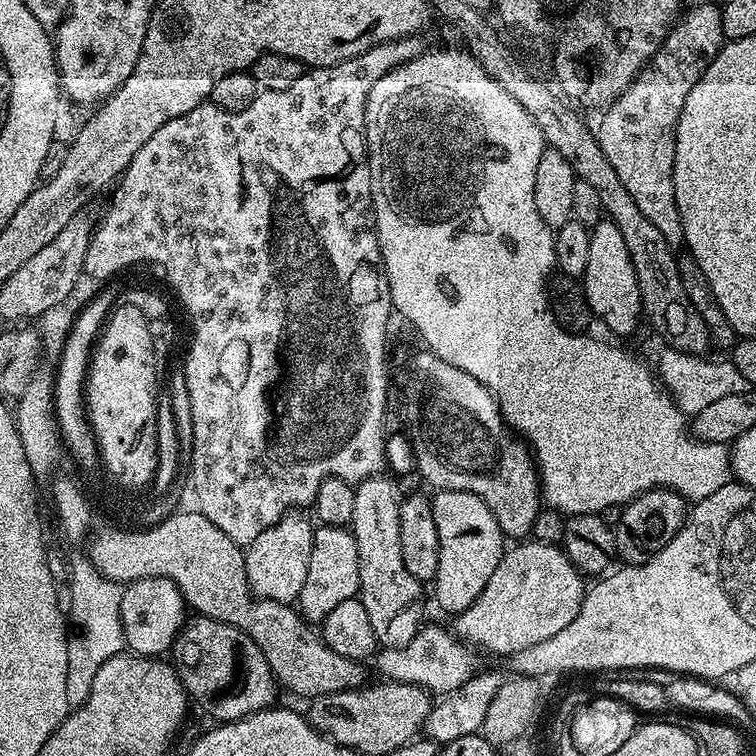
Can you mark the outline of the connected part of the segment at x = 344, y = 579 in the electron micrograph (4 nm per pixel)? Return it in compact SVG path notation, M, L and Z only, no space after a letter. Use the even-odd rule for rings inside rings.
M326 524L312 534L310 566L306 566L306 582L298 597L298 611L309 622L322 622L338 602L357 599L360 590L358 546L347 527Z

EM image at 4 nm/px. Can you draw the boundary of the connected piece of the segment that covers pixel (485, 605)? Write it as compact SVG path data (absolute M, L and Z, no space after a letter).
M539 542L517 544L520 544L517 548L509 547L505 551L504 557L498 562L498 570L494 570L494 574L490 574L490 582L486 582L486 590L478 594L478 598L466 611L455 613L454 616L455 635L477 649L485 648L486 651L504 658L512 657L518 650L526 650L526 646L538 646L538 642L554 638L558 630L566 630L566 626L574 622L586 591L585 577L570 562L563 547Z

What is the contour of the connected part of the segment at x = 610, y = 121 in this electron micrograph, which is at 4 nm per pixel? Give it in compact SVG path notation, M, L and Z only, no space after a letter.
M696 4L692 9L685 11L677 19L676 25L662 42L662 46L652 56L650 63L634 78L634 82L621 96L607 108L603 109L598 127L602 154L614 166L614 174L626 186L630 198L638 205L638 210L658 226L662 238L672 249L676 250L684 244L682 218L678 214L678 206L674 198L674 150L676 149L676 127L678 118L682 114L682 106L686 106L686 98L690 90L694 90L694 82L702 78L702 74L710 66L710 62L719 54L720 48L726 43L722 34L722 14L719 7L712 4Z

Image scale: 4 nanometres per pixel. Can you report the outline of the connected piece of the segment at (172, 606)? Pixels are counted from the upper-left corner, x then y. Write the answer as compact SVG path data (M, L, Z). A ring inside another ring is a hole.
M161 576L133 580L122 591L122 634L129 653L160 658L171 649L176 635L186 623L184 596L174 582Z

